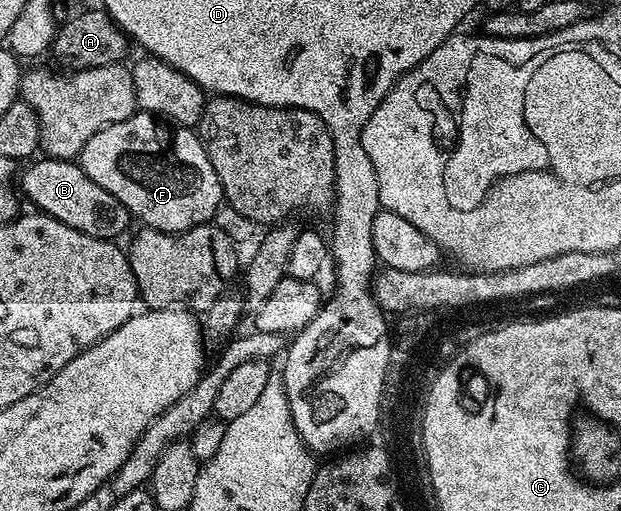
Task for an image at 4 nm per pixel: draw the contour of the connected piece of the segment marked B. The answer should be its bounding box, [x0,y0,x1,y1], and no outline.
[21,158,133,241]

